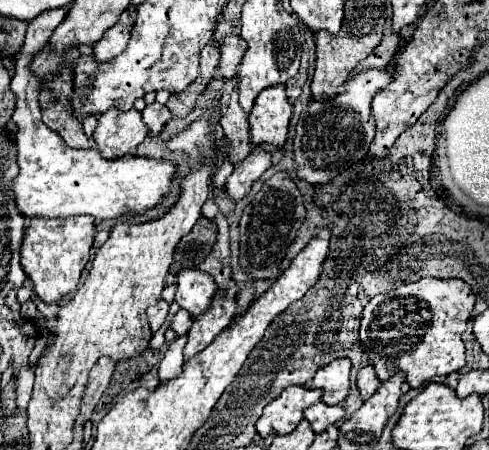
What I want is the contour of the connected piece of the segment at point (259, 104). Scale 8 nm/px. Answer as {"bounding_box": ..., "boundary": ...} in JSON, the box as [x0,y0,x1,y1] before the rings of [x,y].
{"bounding_box":[248,85,292,147],"boundary":[[[272,85],[264,89],[248,115],[250,139],[254,145],[270,143],[282,147],[286,143],[288,123],[292,117],[292,103],[286,97],[284,85]]]}

